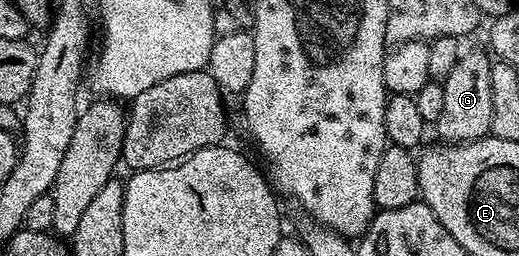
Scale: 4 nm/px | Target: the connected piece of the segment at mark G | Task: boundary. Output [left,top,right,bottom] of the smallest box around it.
[433,51,493,144]

